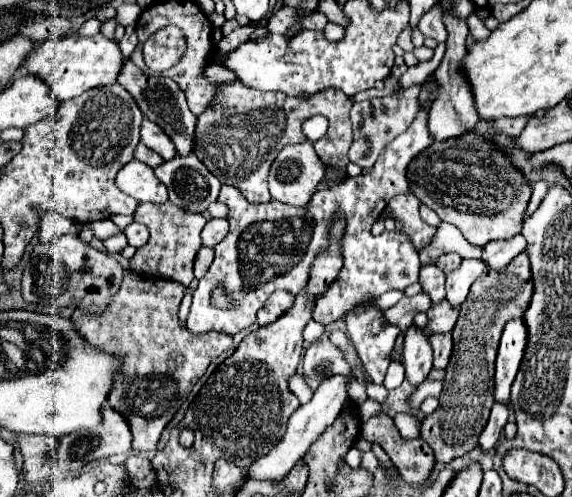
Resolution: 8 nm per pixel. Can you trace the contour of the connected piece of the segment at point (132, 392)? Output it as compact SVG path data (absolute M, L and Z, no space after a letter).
M124 274L120 290L104 314L90 316L82 310L74 310L72 314L72 324L80 338L86 338L92 348L120 358L120 374L112 382L108 404L132 424L132 450L156 450L162 430L206 372L208 364L232 346L232 336L224 332L192 334L180 326L178 308L182 296L184 286L180 282Z

